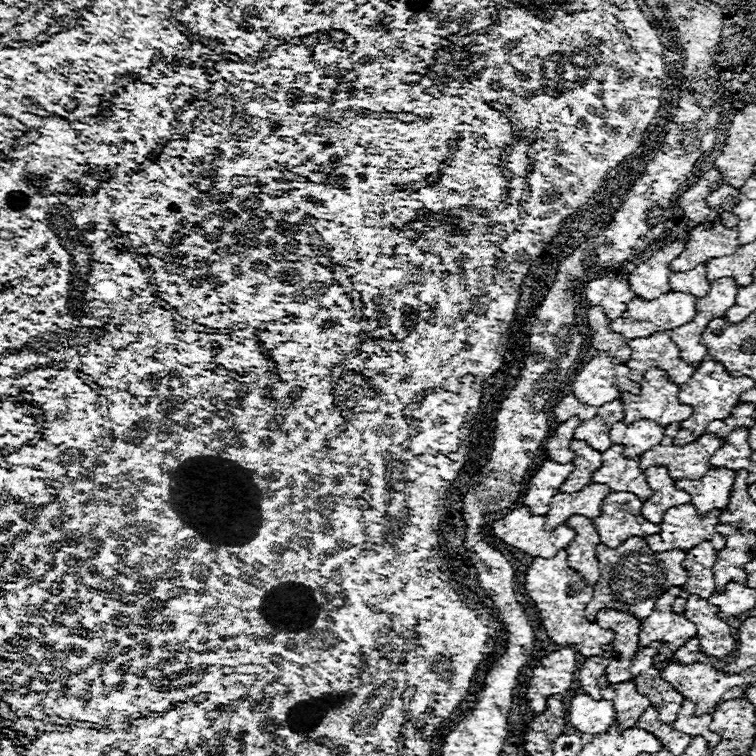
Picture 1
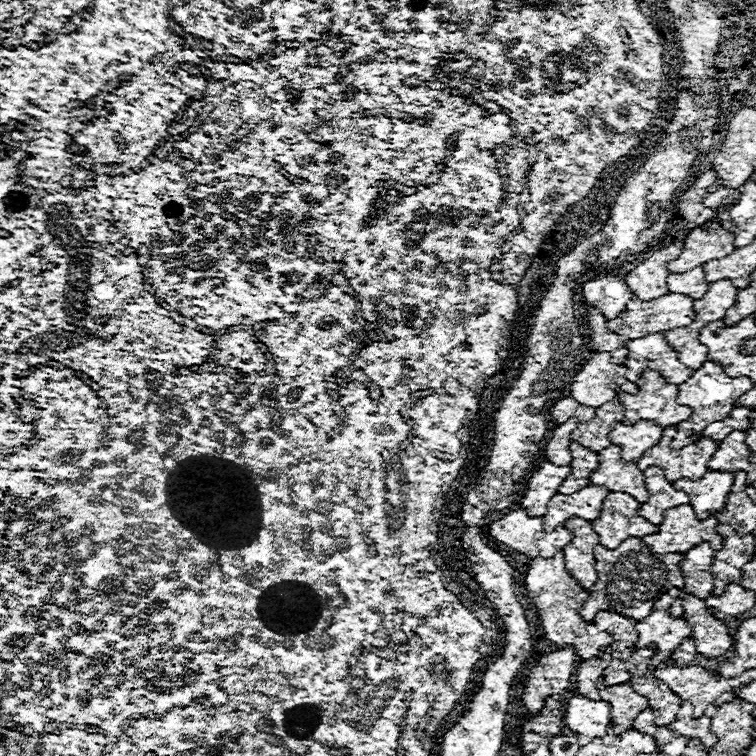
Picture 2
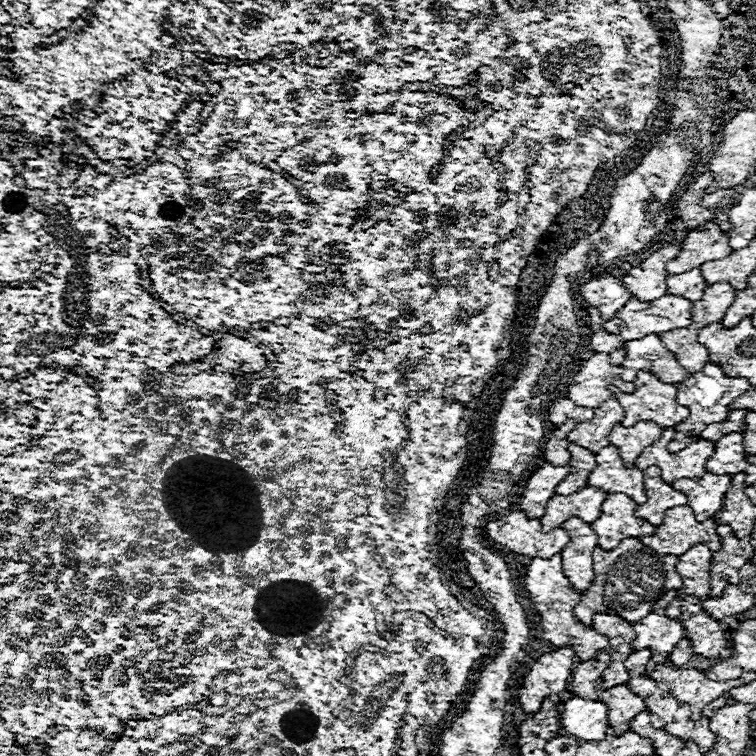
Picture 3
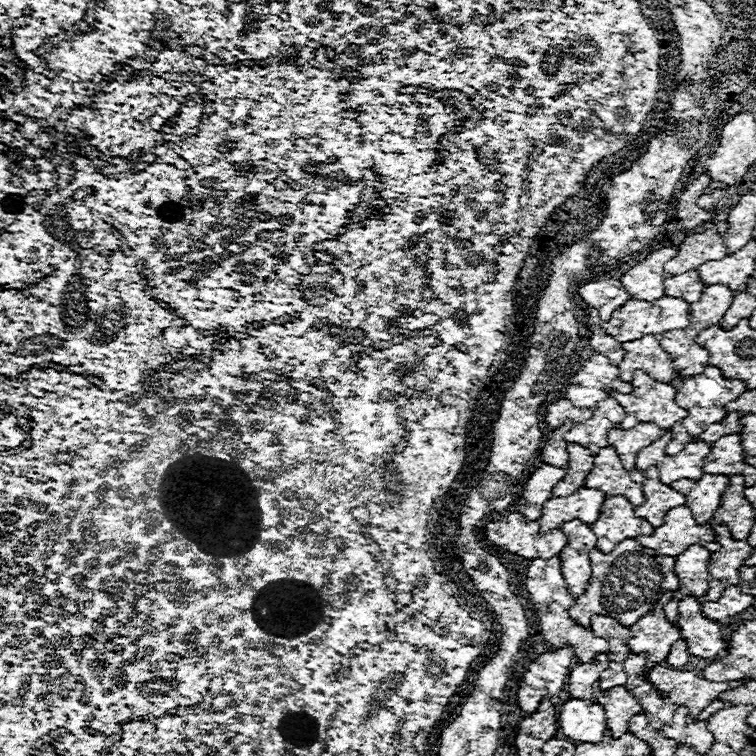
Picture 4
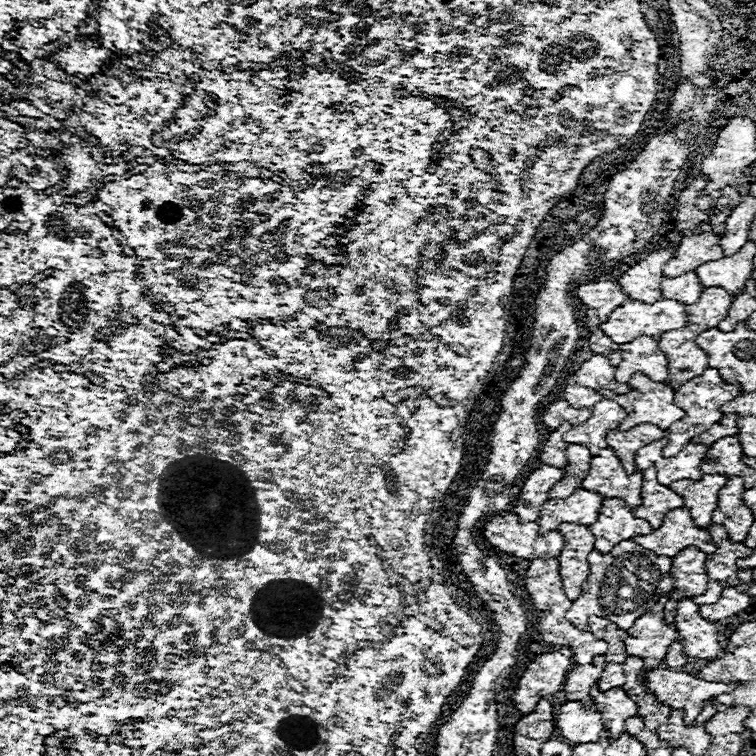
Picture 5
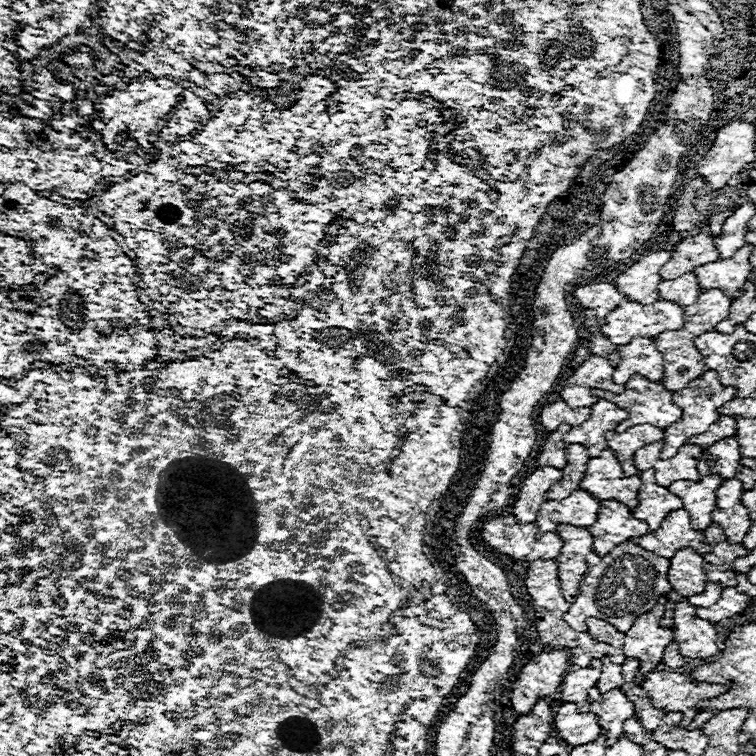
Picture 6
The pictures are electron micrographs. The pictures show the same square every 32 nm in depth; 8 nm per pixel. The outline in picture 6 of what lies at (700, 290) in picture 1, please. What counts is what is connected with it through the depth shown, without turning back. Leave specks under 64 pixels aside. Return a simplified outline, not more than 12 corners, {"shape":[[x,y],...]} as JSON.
{"shape":[[694,274],[660,282],[660,298],[690,306],[700,294]]}

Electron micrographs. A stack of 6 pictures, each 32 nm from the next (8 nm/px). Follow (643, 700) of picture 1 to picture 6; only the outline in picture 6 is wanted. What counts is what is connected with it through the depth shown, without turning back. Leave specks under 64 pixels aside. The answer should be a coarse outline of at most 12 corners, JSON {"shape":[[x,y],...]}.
{"shape":[[616,688],[588,694],[588,708],[608,742],[622,736],[632,702]]}

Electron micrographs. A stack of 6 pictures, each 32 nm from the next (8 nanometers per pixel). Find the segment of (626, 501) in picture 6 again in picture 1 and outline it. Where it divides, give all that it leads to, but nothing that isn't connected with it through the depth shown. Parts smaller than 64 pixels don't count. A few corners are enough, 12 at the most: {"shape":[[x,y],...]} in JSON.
{"shape":[[622,446],[602,452],[592,482],[628,490],[642,502],[652,496],[640,458],[626,460]]}

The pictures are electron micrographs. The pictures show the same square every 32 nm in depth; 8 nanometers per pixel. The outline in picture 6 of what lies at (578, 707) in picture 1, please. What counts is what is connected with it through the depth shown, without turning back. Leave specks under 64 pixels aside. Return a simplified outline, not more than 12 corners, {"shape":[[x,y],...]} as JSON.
{"shape":[[562,704],[554,716],[556,734],[568,746],[600,736],[594,714]]}

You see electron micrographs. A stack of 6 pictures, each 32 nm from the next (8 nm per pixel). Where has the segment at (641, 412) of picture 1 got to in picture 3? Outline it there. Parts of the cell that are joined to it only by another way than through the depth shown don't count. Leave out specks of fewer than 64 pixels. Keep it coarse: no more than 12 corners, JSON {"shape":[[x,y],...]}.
{"shape":[[638,372],[636,390],[614,398],[626,412],[624,428],[654,422],[672,428],[688,418],[676,386]]}

